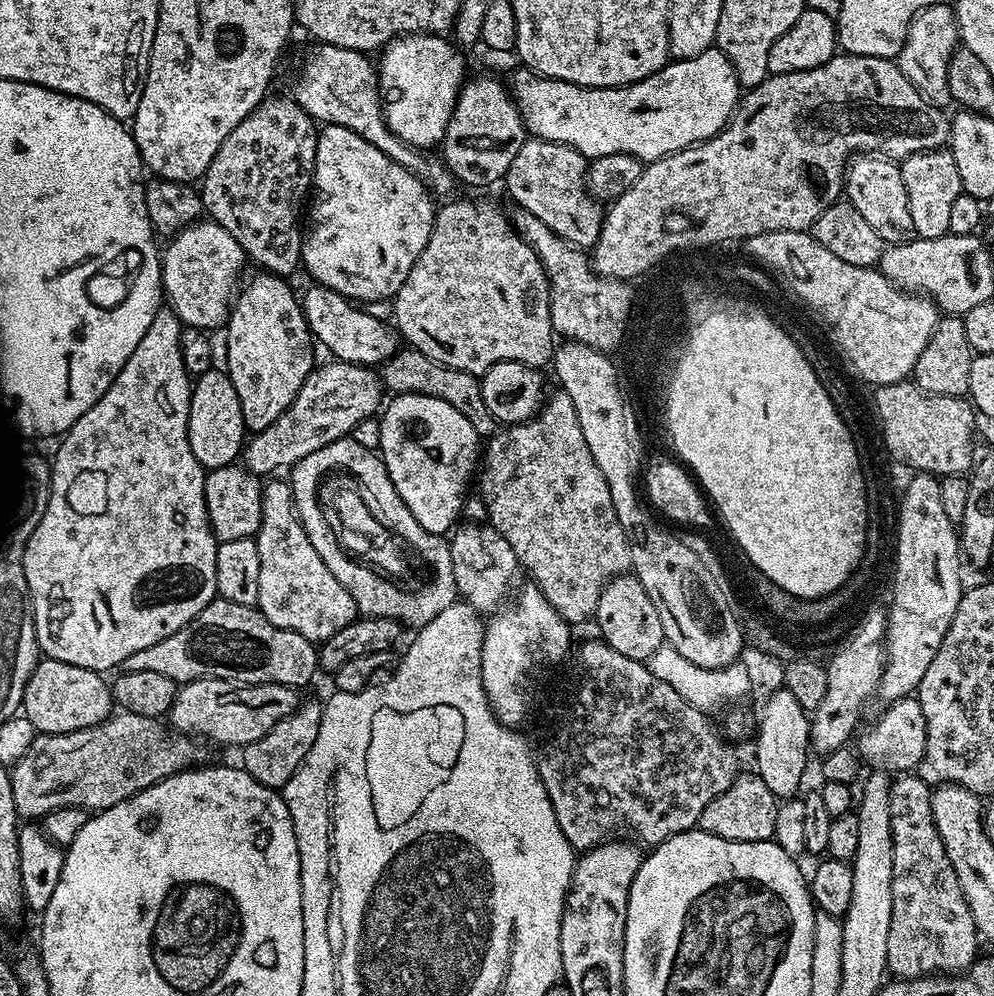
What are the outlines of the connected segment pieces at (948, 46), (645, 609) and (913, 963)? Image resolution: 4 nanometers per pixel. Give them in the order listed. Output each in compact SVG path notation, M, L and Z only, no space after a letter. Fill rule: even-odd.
M942 2L938 6L922 10L908 27L906 42L898 57L900 69L912 83L914 90L918 90L918 94L922 94L922 98L930 101L936 108L947 109L952 104L950 82L946 82L946 70L959 44L960 31L956 25L956 14L951 3Z
M634 574L615 576L605 586L602 598L598 600L594 624L600 627L599 639L618 650L618 654L626 654L626 658L646 662L666 642L662 618L658 618L658 610L654 610L654 602L650 602L646 586L642 586L642 582Z
M900 774L892 780L890 794L890 826L894 842L894 878L892 897L894 910L890 918L890 942L886 946L888 972L902 980L916 980L919 976L960 974L972 967L978 959L976 944L978 933L974 918L966 906L962 886L958 886L958 874L946 858L946 846L938 838L938 826L934 826L932 813L933 789L915 774Z

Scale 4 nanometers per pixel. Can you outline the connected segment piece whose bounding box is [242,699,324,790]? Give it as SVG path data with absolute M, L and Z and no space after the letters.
M305 699L299 710L274 725L264 737L242 748L244 771L250 774L250 778L262 782L262 786L282 790L286 782L290 782L293 774L302 767L306 754L310 754L320 733L323 713L324 704L321 701Z

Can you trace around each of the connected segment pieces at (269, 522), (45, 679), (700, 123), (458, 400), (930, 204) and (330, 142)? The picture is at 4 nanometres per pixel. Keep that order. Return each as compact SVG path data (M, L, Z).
M280 478L269 479L263 485L262 522L254 537L262 562L258 607L274 626L294 630L294 634L302 634L302 638L313 642L323 642L357 619L356 603L350 598L350 590L322 562L314 542L310 542L296 509L291 483L276 479Z
M47 658L36 665L33 684L26 697L26 715L37 733L58 736L78 732L103 724L114 712L114 697L107 680L101 673L86 670L82 666L70 666L70 662L58 662Z
M715 46L708 48L702 54L698 54L689 60L673 59L664 65L661 72L655 72L652 76L645 78L645 80L639 80L633 84L623 84L621 88L583 88L570 82L549 80L547 76L537 76L536 73L531 70L519 71L520 72L513 74L512 84L510 80L510 91L524 119L525 129L537 140L553 140L559 144L569 144L570 147L578 150L586 158L595 158L605 156L606 154L630 154L634 158L638 158L641 162L651 162L674 154L683 148L688 148L691 144L701 144L703 140L709 140L711 136L717 136L717 134L727 126L728 121L732 118L733 112L736 111L740 103L742 95L740 83L734 74L734 66L730 66L726 54L722 54L720 49Z
M411 346L405 347L395 356L384 361L382 384L387 391L389 388L389 393L392 394L417 392L426 394L430 398L442 398L442 402L450 402L450 406L454 406L454 410L458 410L458 414L462 414L462 418L466 418L470 422L470 426L474 426L474 430L482 438L487 438L497 431L498 422L490 414L490 410L482 398L480 380L477 377L471 376L469 372L454 370L450 366L434 362L426 354L417 352Z
M951 151L911 152L898 165L907 202L910 202L910 219L914 222L915 235L921 240L949 235L950 210L954 207L954 198L962 193L958 165L954 163Z
M327 125L326 130L319 133L320 141L318 142L318 150L316 151L316 171L312 174L312 182L314 185L314 199L312 204L312 229L307 229L304 236L304 245L300 251L300 259L303 267L308 267L308 272L313 277L315 283L326 286L330 290L334 290L338 294L342 294L347 300L353 302L364 302L360 300L388 300L391 301L396 295L396 291L402 286L402 282L406 282L406 278L410 274L410 270L414 266L414 262L418 262L418 254L422 254L422 250L426 250L426 242L430 242L430 234L432 227L436 221L437 201L433 193L429 191L429 187L423 184L421 180L416 179L416 175L410 170L401 169L398 162L392 161L388 156L382 154L382 150L368 147L365 140L360 139L358 134L353 132L345 132L342 126Z

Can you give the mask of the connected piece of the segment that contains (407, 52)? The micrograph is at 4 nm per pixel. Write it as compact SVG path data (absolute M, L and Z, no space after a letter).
M440 34L398 36L383 49L379 57L381 60L378 60L380 98L384 101L384 117L388 128L411 148L432 150L435 144L437 147L443 141L450 118L456 109L456 102L460 99L460 93L466 84L464 56L459 52L461 49L451 39L444 39L448 38Z

